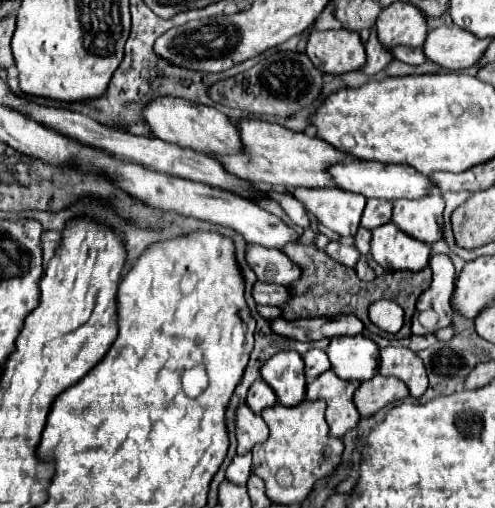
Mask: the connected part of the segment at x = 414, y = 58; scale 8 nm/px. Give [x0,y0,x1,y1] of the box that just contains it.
[393,47,427,65]

